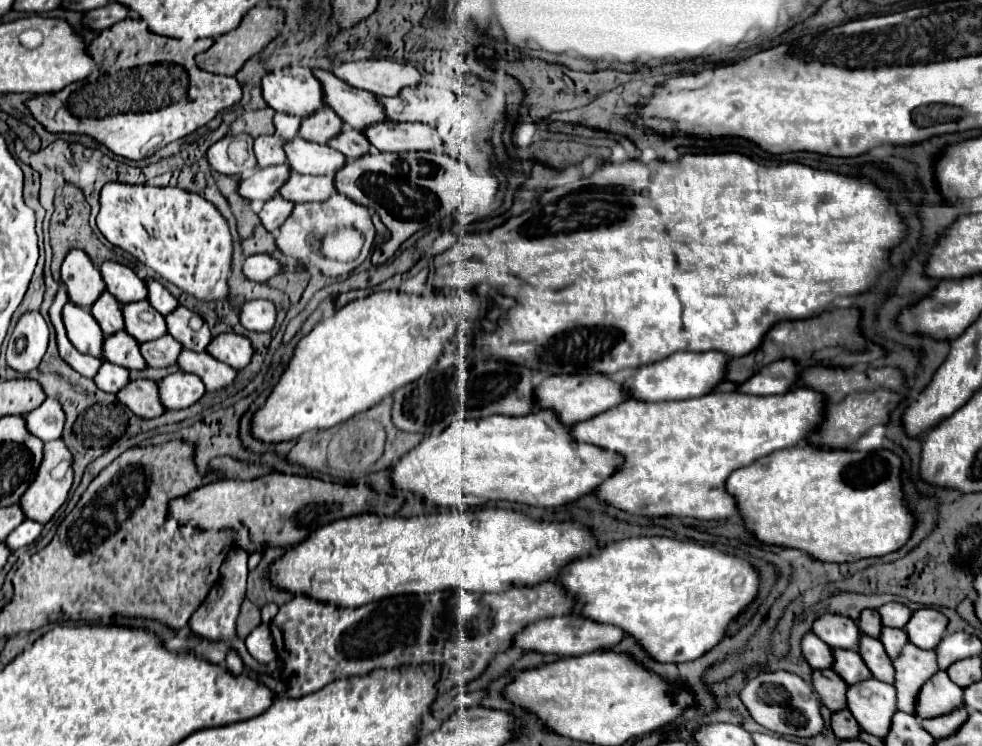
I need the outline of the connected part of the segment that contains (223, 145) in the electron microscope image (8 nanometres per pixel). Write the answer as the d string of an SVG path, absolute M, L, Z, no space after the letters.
M226 136L226 138L218 140L216 144L212 144L212 146L208 148L208 160L210 160L212 168L214 168L216 172L228 174L228 176L240 174L240 166L236 166L236 164L228 158L228 144L230 144L230 140L232 140L232 138Z

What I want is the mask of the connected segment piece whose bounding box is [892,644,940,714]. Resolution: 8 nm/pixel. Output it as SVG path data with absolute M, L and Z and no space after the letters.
M906 644L892 664L896 668L894 688L898 694L898 710L916 714L916 696L922 684L940 670L936 664L936 650L922 650L914 644Z

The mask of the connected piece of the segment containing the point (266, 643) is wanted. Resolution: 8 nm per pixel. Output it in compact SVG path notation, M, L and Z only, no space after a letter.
M260 624L258 628L254 628L250 632L250 636L246 638L246 648L262 664L268 664L268 662L272 662L276 658L274 640L272 640L268 624Z

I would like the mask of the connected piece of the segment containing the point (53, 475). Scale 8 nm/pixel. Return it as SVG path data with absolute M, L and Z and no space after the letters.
M62 438L60 440L54 440L54 442L46 442L44 444L44 462L38 468L34 482L30 484L30 488L26 490L26 494L20 500L26 518L36 520L40 524L46 524L56 514L56 510L66 502L68 492L72 488L72 482L74 482L72 452L68 452L68 446L64 444Z

